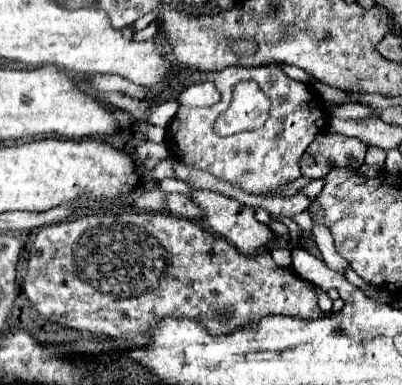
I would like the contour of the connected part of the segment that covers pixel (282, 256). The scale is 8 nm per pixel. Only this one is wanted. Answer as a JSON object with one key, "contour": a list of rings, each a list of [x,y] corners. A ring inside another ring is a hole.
{"contour":[[[274,248],[270,254],[272,254],[274,262],[280,264],[282,268],[290,268],[290,266],[292,266],[292,264],[290,264],[290,250],[288,250],[288,248]]]}

